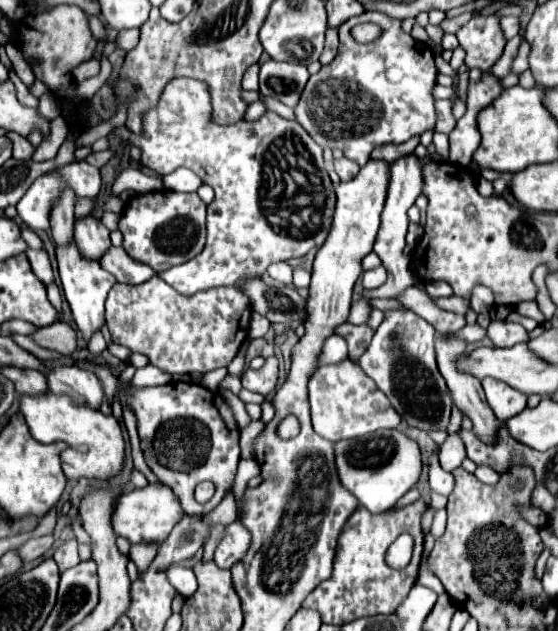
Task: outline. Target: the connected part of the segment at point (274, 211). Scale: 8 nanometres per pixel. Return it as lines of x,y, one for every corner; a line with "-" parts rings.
181,77
173,79
165,87
159,105
145,113
143,129
143,135
135,135
125,127
115,133
121,141
131,141
131,145
141,147
141,163
145,167
155,169
159,175
167,175
177,167
187,167
215,191
213,203
207,205
205,249
191,261
159,273
159,277
179,293
193,295
209,287
239,287
245,275
263,275
271,263
303,257
313,247
319,249
325,243
335,213
335,189
323,165
323,149
297,121
265,111
255,123
239,121
235,125
217,125
211,121
207,85

